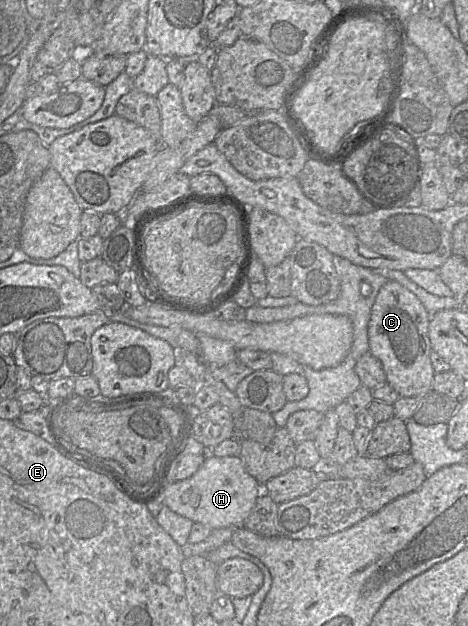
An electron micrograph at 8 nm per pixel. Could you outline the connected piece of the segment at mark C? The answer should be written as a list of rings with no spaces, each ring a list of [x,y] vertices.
[[[394,280],[379,290],[368,324],[369,352],[383,366],[387,383],[400,397],[424,396],[433,391],[435,371],[431,362],[430,313],[420,299]]]

